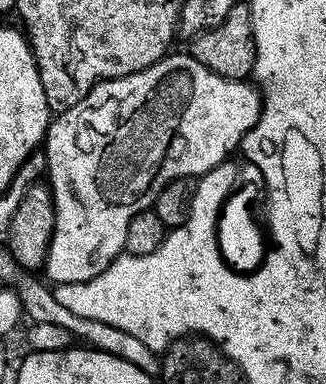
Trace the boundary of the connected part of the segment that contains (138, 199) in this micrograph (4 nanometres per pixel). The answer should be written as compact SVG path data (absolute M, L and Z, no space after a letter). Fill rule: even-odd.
M170 52L155 64L151 64L146 70L131 72L127 76L119 76L95 84L95 88L91 88L91 92L87 92L87 96L83 96L83 100L79 100L79 104L60 111L50 121L49 130L45 133L43 143L47 167L47 185L53 196L53 235L47 252L47 260L43 267L43 274L46 274L44 277L50 283L62 286L63 284L86 282L102 274L116 258L121 257L127 240L127 224L131 224L131 220L136 214L150 209L156 203L159 192L163 192L163 188L168 182L176 178L204 176L208 170L213 170L216 166L222 165L226 161L224 158L236 146L238 149L244 143L245 133L261 118L262 97L260 89L252 81L224 78L215 72L211 72L203 64L199 64L199 60L195 60L192 53L176 54L176 52Z

